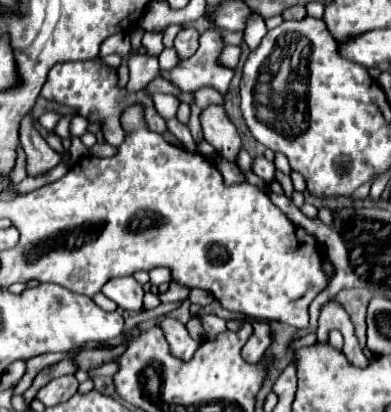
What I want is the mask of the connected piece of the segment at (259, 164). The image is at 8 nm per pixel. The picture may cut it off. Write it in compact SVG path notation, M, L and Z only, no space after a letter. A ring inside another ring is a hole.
M255 156L253 158L253 164L251 164L251 170L259 178L263 178L265 182L273 182L275 180L275 166L265 156Z

